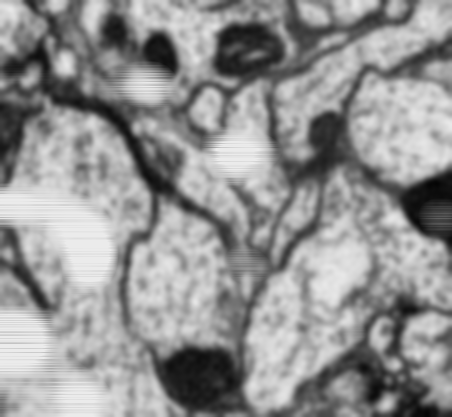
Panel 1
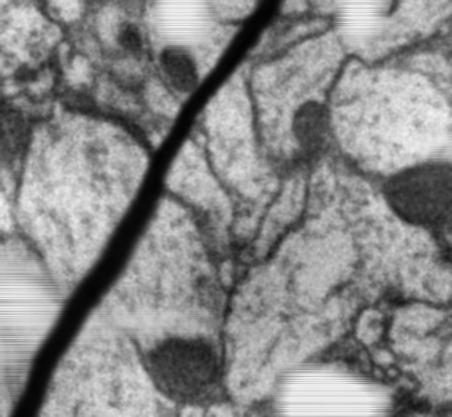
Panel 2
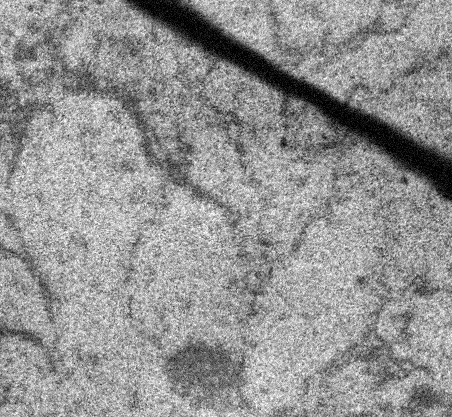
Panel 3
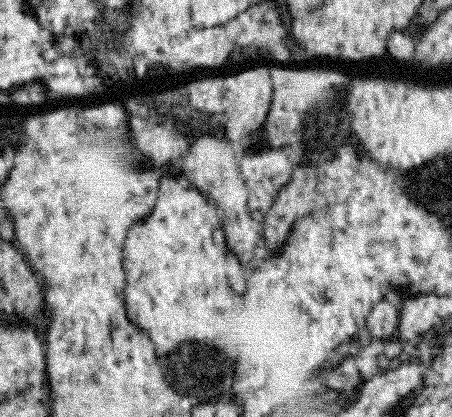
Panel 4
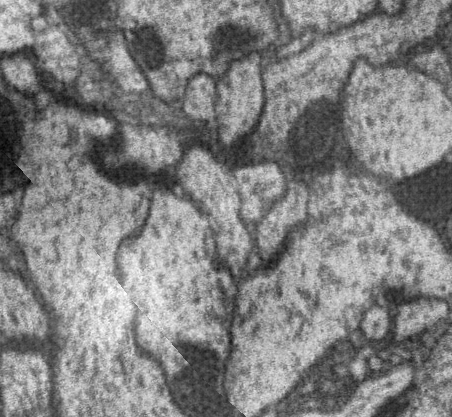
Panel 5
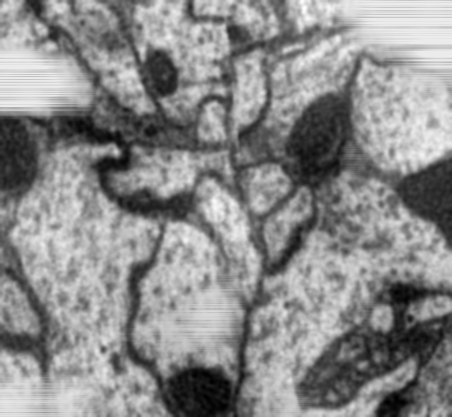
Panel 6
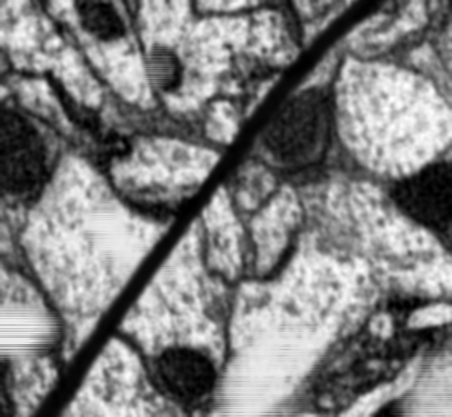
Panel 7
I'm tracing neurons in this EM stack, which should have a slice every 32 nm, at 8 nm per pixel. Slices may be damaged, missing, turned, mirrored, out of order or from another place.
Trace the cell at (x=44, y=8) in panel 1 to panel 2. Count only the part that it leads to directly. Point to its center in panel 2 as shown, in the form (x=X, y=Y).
(x=66, y=7)

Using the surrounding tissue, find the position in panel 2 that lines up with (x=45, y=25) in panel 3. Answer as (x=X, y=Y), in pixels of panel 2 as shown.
(x=47, y=50)

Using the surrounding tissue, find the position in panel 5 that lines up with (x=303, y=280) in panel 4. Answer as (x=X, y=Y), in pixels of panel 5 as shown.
(x=295, y=286)

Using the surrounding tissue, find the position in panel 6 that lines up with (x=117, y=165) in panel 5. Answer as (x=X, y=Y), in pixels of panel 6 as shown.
(x=130, y=189)

